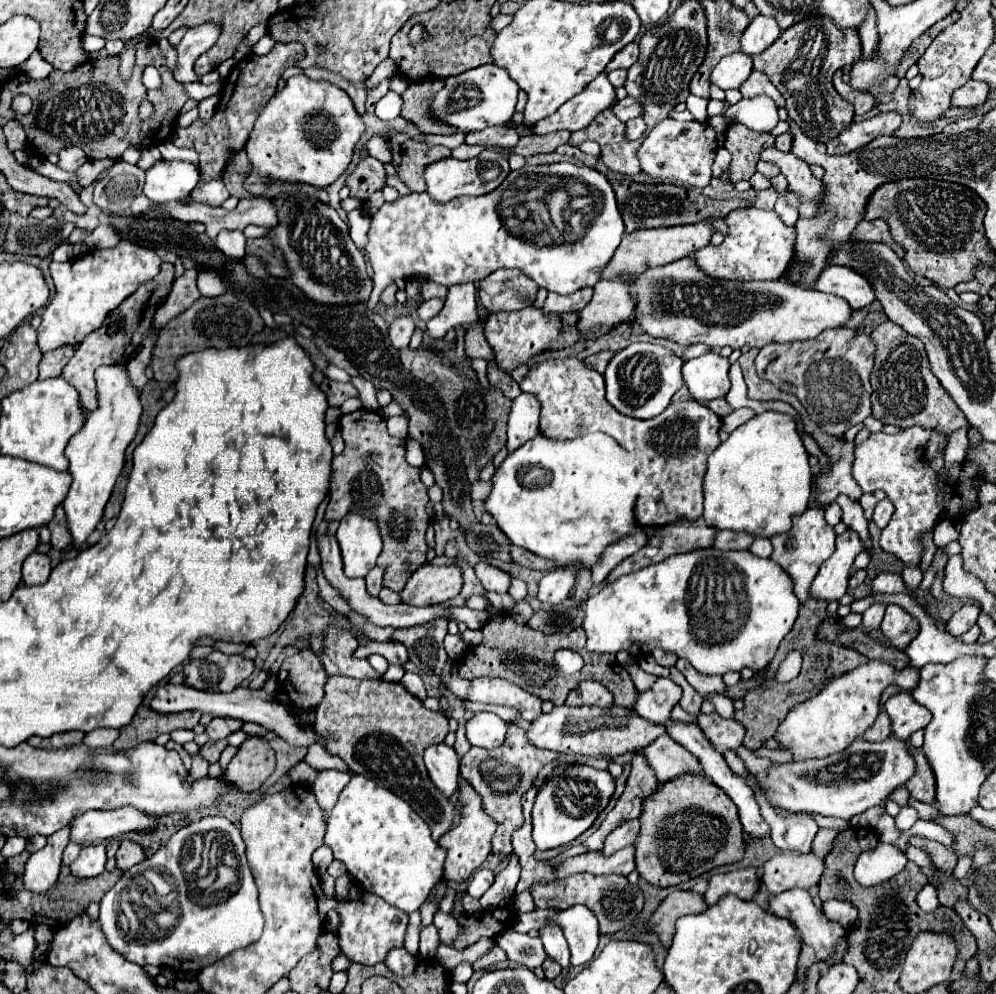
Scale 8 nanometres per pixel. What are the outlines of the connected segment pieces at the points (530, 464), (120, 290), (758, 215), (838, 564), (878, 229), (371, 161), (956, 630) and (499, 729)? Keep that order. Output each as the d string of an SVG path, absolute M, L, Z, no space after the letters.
M602 432L582 434L576 440L552 440L544 438L544 434L538 434L510 452L496 468L490 482L492 490L484 500L484 510L492 514L498 528L510 538L512 544L542 558L550 558L558 566L584 562L588 568L592 568L606 546L630 534L632 530L638 530L634 522L634 466L630 464L628 452L624 452L614 438Z
M118 242L110 250L90 250L82 258L64 264L50 262L56 294L50 298L42 312L42 324L38 328L40 352L80 344L92 330L98 330L102 326L110 310L134 294L140 284L152 280L160 272L160 264L162 260L154 250L136 246L132 242Z
M742 208L726 216L730 234L720 246L706 246L694 260L712 278L726 280L778 280L794 260L794 226L786 226L774 210Z
M852 530L836 536L834 554L820 566L818 576L810 586L810 596L816 600L840 600L848 588L848 574L854 558L862 552L860 536Z
M862 220L862 222L856 226L856 230L852 232L852 238L854 238L854 240L864 240L864 242L884 242L884 244L892 246L892 250L894 250L900 258L904 256L904 248L892 240L892 234L890 234L888 224L886 224L884 220L874 220L874 222Z
M372 156L362 158L360 164L348 176L346 186L350 188L352 198L358 198L362 204L368 204L370 194L376 190L382 190L386 186L384 164Z
M962 606L948 622L948 632L952 636L962 636L964 632L968 632L974 624L976 624L976 618L980 614L980 608L978 606Z
M478 712L466 722L466 738L478 748L498 748L506 736L506 722L492 712Z

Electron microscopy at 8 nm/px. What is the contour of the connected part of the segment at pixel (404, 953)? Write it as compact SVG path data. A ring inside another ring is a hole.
M404 946L402 948L392 948L388 952L388 958L384 960L384 964L398 976L412 974L414 968L416 968L416 962L418 962L418 958L412 956Z

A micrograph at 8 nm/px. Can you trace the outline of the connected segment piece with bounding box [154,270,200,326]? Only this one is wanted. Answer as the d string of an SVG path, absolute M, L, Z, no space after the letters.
M186 270L180 278L174 280L172 292L170 292L166 304L162 304L154 316L154 322L158 326L166 326L174 316L184 312L194 300L200 298L200 292L196 288L196 278L198 278L196 270Z

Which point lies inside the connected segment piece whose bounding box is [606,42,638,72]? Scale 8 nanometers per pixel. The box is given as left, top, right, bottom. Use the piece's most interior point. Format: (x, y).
(628, 55)

